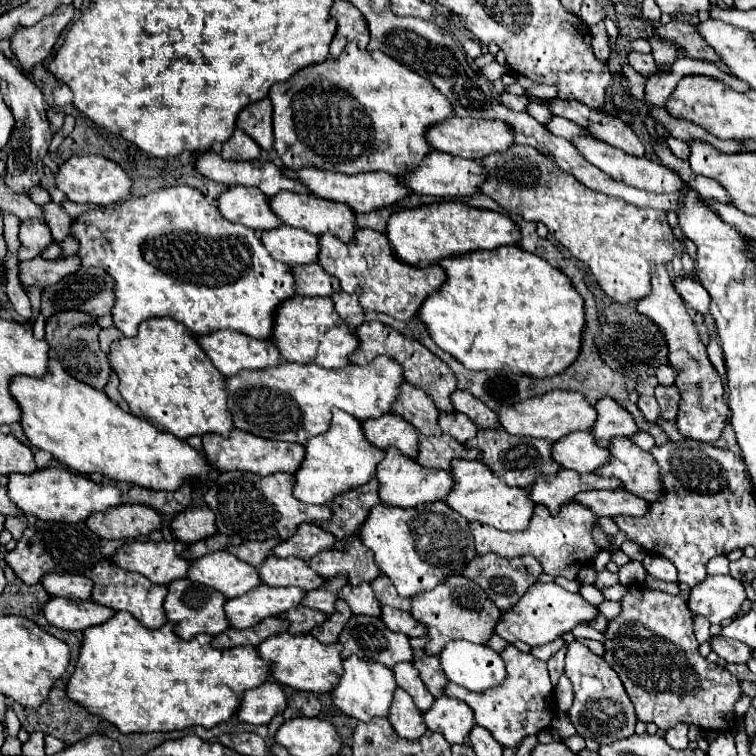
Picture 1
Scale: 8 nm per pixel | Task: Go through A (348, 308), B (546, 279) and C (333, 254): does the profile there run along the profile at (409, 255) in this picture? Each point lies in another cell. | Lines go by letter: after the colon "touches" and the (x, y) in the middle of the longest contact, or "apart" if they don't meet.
A: apart
B: touches (478, 249)
C: touches (402, 259)

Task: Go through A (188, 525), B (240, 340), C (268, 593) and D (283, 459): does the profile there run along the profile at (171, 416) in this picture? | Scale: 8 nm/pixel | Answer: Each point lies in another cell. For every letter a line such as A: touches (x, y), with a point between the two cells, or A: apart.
A: apart
B: touches (209, 358)
C: apart
D: touches (219, 434)

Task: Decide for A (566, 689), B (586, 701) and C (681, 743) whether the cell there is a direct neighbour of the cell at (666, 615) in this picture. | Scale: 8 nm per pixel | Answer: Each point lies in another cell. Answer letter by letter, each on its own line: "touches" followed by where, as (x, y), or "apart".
A: apart
B: touches (622, 685)
C: touches (676, 724)

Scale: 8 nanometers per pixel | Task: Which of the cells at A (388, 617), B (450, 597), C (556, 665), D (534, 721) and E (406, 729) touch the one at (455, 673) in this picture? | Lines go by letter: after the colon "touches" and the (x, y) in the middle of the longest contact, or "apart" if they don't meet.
A: apart
B: touches (462, 639)
C: apart
D: touches (485, 689)
E: apart

